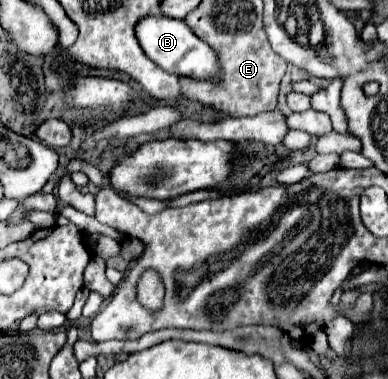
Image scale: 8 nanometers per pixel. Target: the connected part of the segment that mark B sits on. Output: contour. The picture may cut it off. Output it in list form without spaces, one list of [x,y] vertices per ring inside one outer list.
[[[144,16],[134,26],[136,40],[142,46],[144,54],[156,62],[162,70],[176,74],[176,76],[190,76],[190,78],[218,78],[218,58],[212,52],[212,48],[202,42],[198,36],[188,30],[188,26],[182,20],[172,20],[166,16]]]

